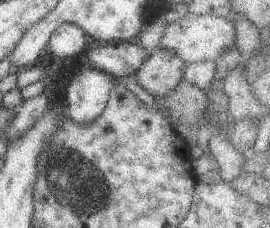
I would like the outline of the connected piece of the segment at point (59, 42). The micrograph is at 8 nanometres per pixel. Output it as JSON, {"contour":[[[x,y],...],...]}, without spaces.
{"contour":[[[69,23],[57,25],[47,39],[46,45],[53,59],[74,57],[88,46],[85,33],[76,25]]]}

